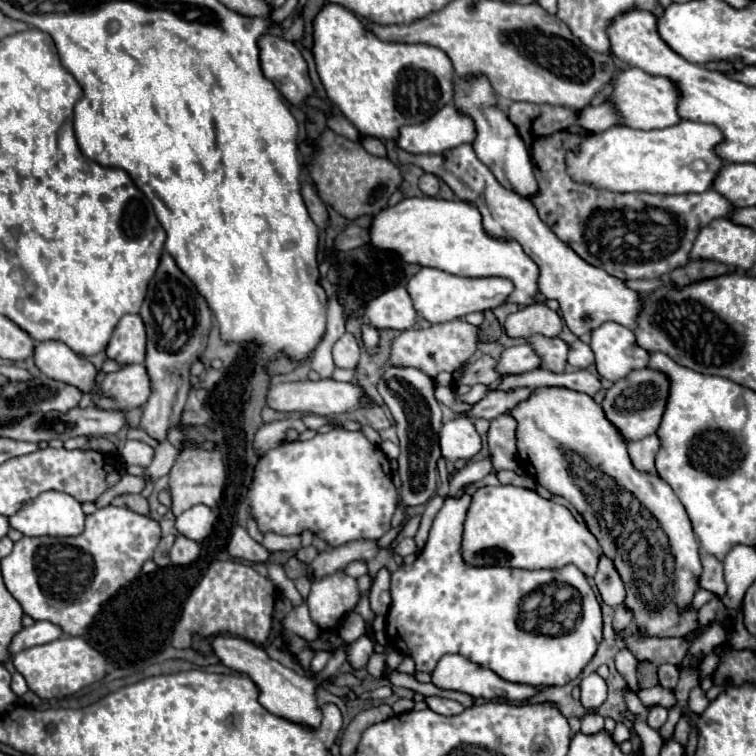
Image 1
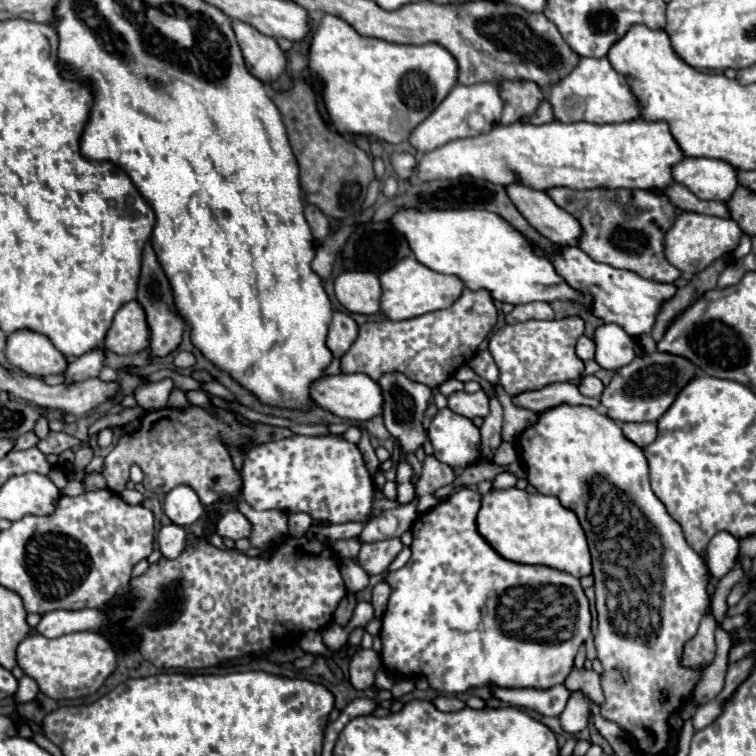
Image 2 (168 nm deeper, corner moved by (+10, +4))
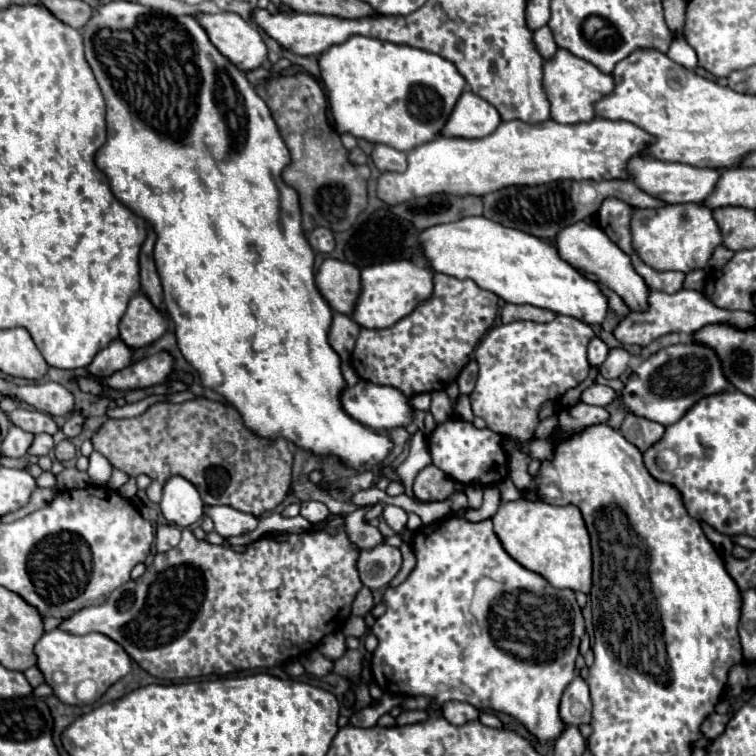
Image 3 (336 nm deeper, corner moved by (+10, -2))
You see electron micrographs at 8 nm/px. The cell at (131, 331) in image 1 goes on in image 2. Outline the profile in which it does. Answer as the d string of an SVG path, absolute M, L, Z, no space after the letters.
M133 300L115 314L105 336L105 348L115 354L137 354L147 346L149 328L145 324L145 312L141 312L141 306Z

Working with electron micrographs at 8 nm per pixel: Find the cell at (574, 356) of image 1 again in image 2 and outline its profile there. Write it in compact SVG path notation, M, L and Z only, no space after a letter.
M581 336L581 338L577 340L577 344L575 344L575 352L577 352L577 356L579 356L581 360L591 360L591 358L593 358L593 340Z

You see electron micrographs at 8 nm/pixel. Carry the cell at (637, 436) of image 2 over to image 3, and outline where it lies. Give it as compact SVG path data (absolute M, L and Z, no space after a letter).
M629 412L629 414L625 416L623 424L621 424L621 434L623 434L631 444L635 444L641 452L645 452L649 446L653 446L655 442L661 440L661 436L665 434L665 426Z

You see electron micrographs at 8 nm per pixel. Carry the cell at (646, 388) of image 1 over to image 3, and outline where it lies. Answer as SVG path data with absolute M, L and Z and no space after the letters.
M681 342L661 348L657 354L643 360L629 376L625 390L621 392L621 400L633 414L641 414L643 418L669 426L681 420L683 414L701 398L721 394L729 388L731 384L725 378L721 360L713 348L699 342Z

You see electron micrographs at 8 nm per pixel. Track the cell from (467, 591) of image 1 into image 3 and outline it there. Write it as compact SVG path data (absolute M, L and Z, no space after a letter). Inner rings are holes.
M463 510L453 518L419 528L411 544L417 566L401 586L383 592L385 614L371 626L371 632L379 640L371 658L371 672L379 688L397 696L425 696L431 700L427 706L431 714L441 714L441 706L449 700L467 702L479 710L503 712L521 722L539 744L555 740L565 730L565 722L559 716L559 700L567 684L575 678L579 640L585 634L585 620L577 606L575 592L553 588L539 574L529 574L527 568L519 566L505 552L501 540L493 532L491 520L479 524L467 522ZM501 582L517 600L507 600L503 624L477 624L475 616L481 616L495 596L501 596Z

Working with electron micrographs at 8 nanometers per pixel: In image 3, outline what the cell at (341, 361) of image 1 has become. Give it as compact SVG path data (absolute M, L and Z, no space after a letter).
M345 314L333 316L333 324L331 324L331 330L329 330L329 344L339 354L339 358L343 362L349 360L359 330L361 328L349 316L345 316Z

